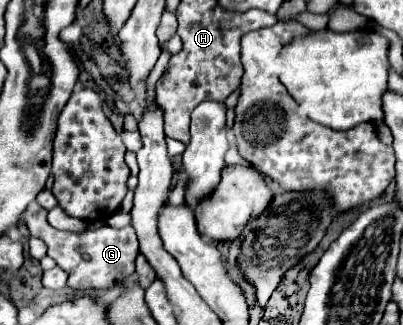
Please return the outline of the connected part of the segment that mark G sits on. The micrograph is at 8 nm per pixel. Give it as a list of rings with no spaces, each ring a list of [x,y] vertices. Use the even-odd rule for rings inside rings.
[[[31,202],[27,206],[27,212],[23,212],[23,222],[29,228],[29,234],[35,238],[41,238],[47,244],[47,256],[51,256],[59,268],[63,268],[69,274],[67,286],[75,290],[85,290],[85,288],[111,288],[115,282],[125,280],[129,274],[135,272],[135,258],[139,254],[137,248],[137,236],[133,226],[125,228],[111,228],[111,226],[101,226],[95,230],[85,230],[81,234],[73,232],[63,232],[55,230],[47,222],[47,210],[39,206],[37,202]],[[83,254],[89,255],[89,260],[83,260]]]

